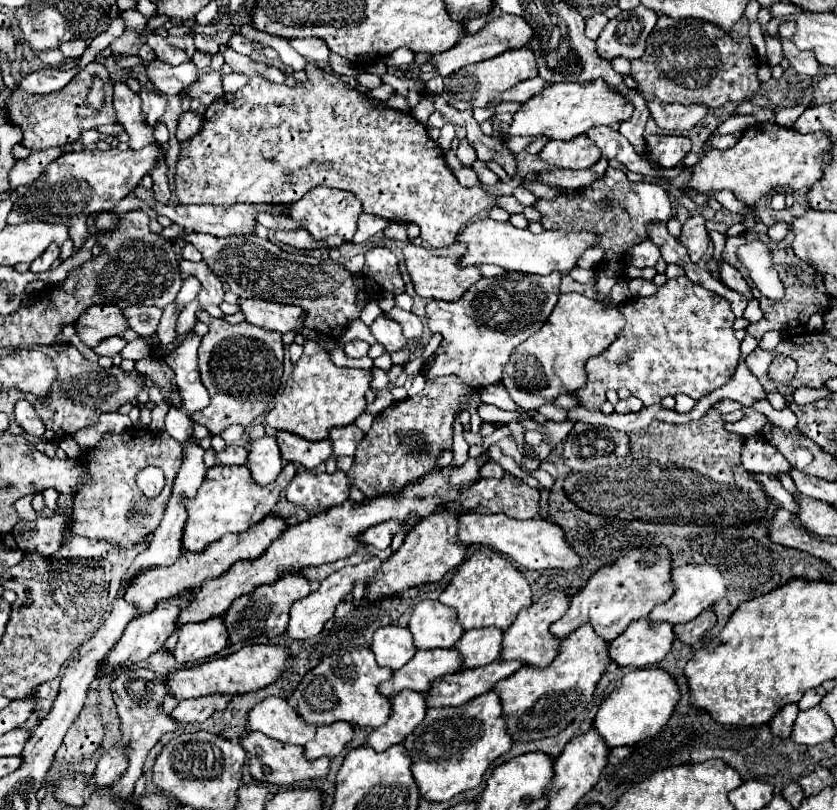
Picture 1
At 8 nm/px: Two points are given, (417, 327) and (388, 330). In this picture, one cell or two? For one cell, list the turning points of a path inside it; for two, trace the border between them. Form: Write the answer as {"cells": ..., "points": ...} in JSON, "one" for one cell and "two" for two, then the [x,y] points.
{"cells":"two","points":[[384,314],[385,317],[399,323],[402,327],[403,335],[410,340]]}

